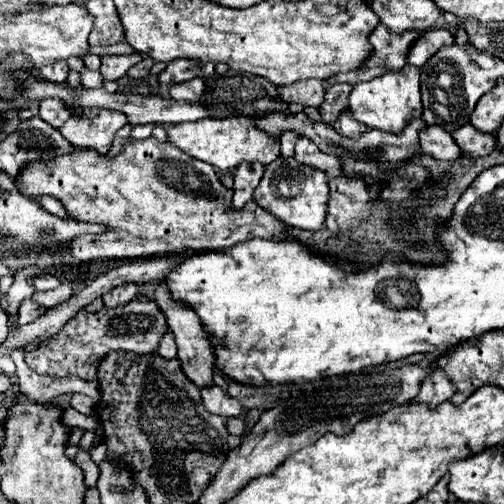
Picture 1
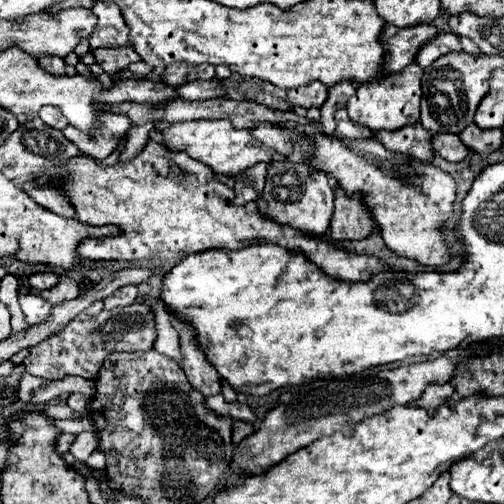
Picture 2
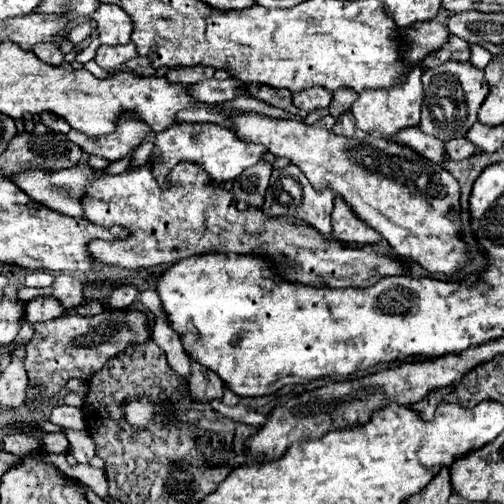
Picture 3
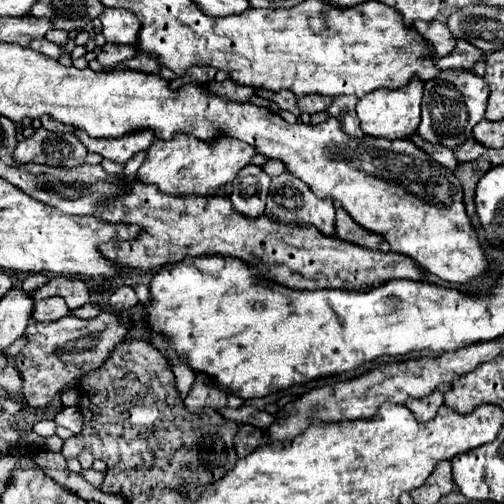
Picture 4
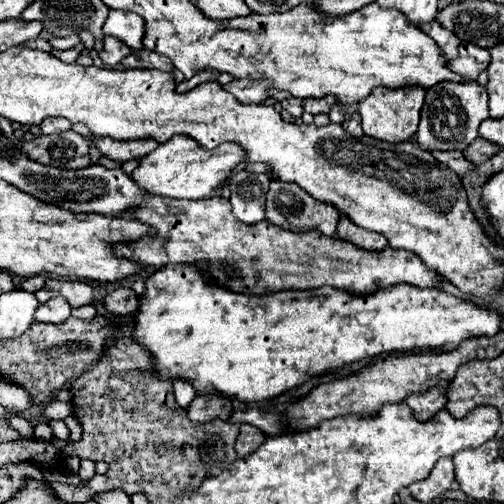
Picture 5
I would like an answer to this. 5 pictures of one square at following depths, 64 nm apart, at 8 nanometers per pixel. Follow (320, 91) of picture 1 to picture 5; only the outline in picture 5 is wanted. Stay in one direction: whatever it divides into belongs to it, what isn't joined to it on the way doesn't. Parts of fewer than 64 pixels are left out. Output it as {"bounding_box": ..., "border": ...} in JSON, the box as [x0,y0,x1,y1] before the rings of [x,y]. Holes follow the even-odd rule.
{"bounding_box":[304,96,334,114],"border":[[[324,96],[320,100],[304,100],[304,110],[310,114],[328,114],[334,104],[334,96]]]}

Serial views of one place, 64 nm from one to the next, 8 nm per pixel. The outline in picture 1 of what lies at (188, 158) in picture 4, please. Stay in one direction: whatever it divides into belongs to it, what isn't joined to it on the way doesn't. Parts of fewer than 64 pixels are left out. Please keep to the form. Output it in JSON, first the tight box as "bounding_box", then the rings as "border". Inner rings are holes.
{"bounding_box":[166,116,280,172],"border":[[[230,116],[230,118],[204,118],[196,122],[182,122],[176,126],[168,126],[166,130],[168,142],[190,154],[192,158],[198,158],[202,162],[212,164],[214,168],[222,172],[230,172],[238,168],[242,162],[260,162],[270,164],[280,156],[280,142],[272,136],[268,136],[264,130],[258,130],[252,122],[252,118],[246,116]]]}

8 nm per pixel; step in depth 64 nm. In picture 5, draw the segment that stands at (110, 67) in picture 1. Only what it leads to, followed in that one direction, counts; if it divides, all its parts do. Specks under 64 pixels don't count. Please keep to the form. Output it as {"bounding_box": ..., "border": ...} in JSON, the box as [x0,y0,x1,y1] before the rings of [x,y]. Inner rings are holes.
{"bounding_box":[100,36,132,66],"border":[[[104,36],[104,48],[100,52],[100,58],[104,62],[104,66],[116,66],[120,64],[132,50],[122,42],[116,40],[114,36]]]}

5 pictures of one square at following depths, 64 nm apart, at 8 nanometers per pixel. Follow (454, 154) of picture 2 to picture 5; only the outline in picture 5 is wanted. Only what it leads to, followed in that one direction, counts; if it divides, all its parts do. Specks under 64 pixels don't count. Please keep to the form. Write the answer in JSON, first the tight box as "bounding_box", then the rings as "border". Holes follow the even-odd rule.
{"bounding_box":[464,138,502,164],"border":[[[476,138],[472,142],[472,148],[464,150],[464,156],[468,156],[468,160],[472,160],[472,164],[482,164],[486,160],[490,160],[494,154],[498,154],[502,150],[502,146],[496,146],[484,138]]]}

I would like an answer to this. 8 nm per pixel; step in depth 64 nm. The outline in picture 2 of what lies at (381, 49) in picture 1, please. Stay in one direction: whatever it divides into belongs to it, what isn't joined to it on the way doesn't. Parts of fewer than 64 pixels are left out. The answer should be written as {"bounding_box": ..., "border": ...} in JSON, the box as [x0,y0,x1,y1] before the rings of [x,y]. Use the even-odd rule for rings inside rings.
{"bounding_box":[382,24,440,72],"border":[[[418,24],[412,28],[386,26],[382,34],[382,46],[386,50],[384,72],[400,72],[416,60],[416,54],[424,44],[436,38],[440,30],[434,24]]]}

